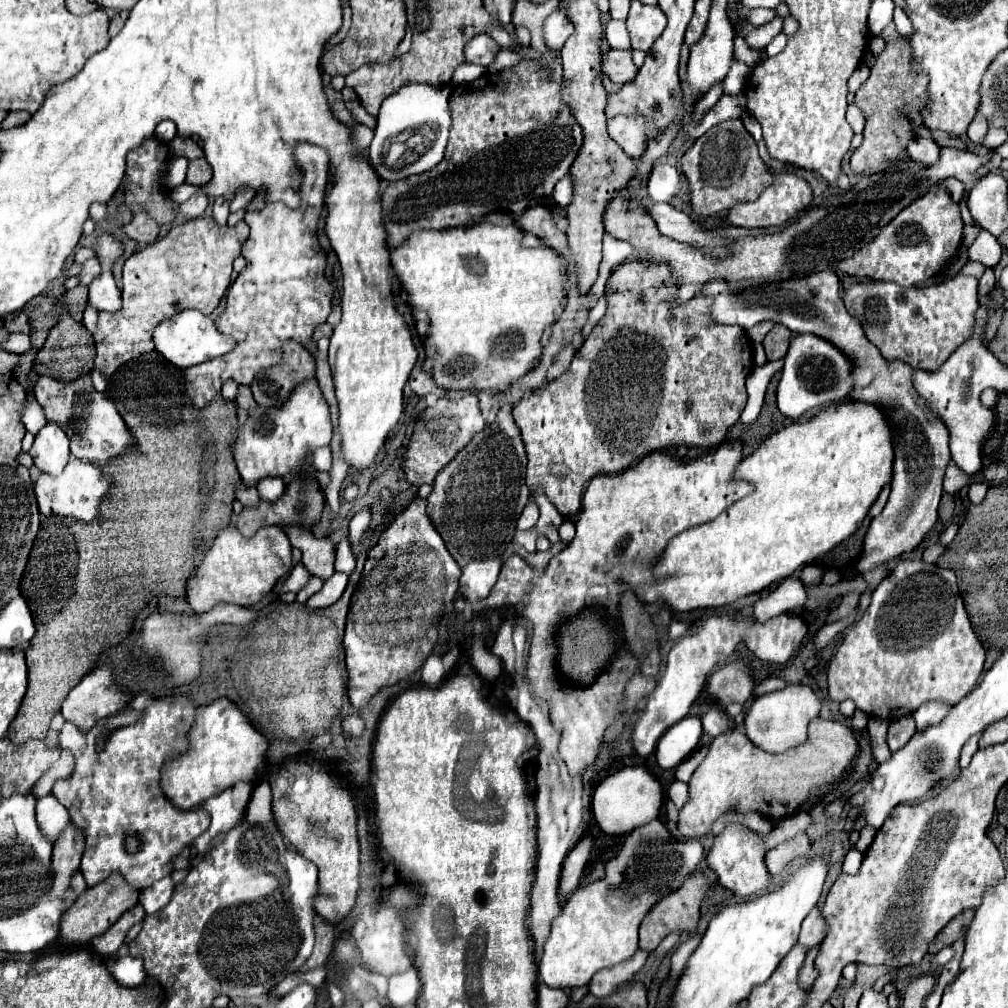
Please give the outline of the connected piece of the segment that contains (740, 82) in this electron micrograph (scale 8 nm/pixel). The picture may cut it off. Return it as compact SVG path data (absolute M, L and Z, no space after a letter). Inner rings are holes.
M734 59L732 69L730 69L730 73L726 75L726 81L724 81L724 93L728 93L728 95L740 95L742 89L744 89L748 73L750 73L750 67Z

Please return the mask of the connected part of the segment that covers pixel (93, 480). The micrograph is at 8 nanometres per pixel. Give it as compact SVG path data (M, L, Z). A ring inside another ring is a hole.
M70 457L64 473L60 473L58 477L42 473L34 485L34 491L38 499L38 509L42 515L56 513L56 515L70 515L82 521L92 521L98 513L100 499L108 493L108 487L110 487L110 481L102 477L100 469L94 463Z

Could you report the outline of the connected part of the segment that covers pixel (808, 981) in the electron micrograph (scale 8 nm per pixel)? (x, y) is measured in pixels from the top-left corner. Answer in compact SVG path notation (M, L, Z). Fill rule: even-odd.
M820 945L818 947L812 947L806 955L806 961L804 961L804 967L800 969L800 983L802 987L812 987L812 983L816 981L818 977L818 969L814 965L814 959L818 957L818 951L820 951Z

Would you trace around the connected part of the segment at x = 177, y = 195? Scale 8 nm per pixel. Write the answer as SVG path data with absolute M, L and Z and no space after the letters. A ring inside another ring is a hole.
M182 183L180 187L176 187L172 193L170 193L170 197L172 197L172 201L174 203L184 203L194 191L200 191L200 187L194 187L194 185L188 185L188 183Z

